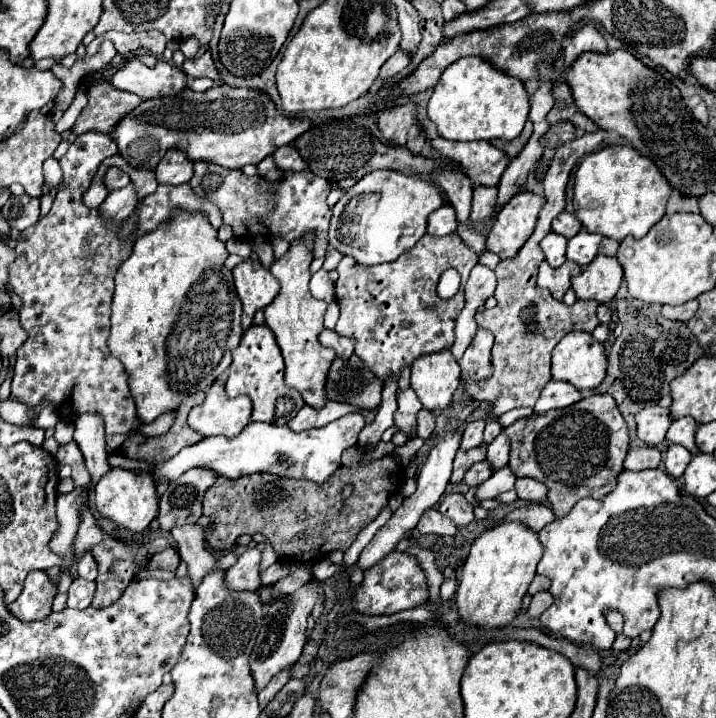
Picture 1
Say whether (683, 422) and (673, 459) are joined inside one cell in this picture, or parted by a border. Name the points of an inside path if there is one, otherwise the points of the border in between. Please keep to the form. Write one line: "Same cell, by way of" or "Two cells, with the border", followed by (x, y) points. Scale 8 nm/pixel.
Two cells, with the border (669, 444), (683, 445), (684, 447), (686, 447), (686, 449), (688, 449), (688, 451), (691, 451), (693, 454)

